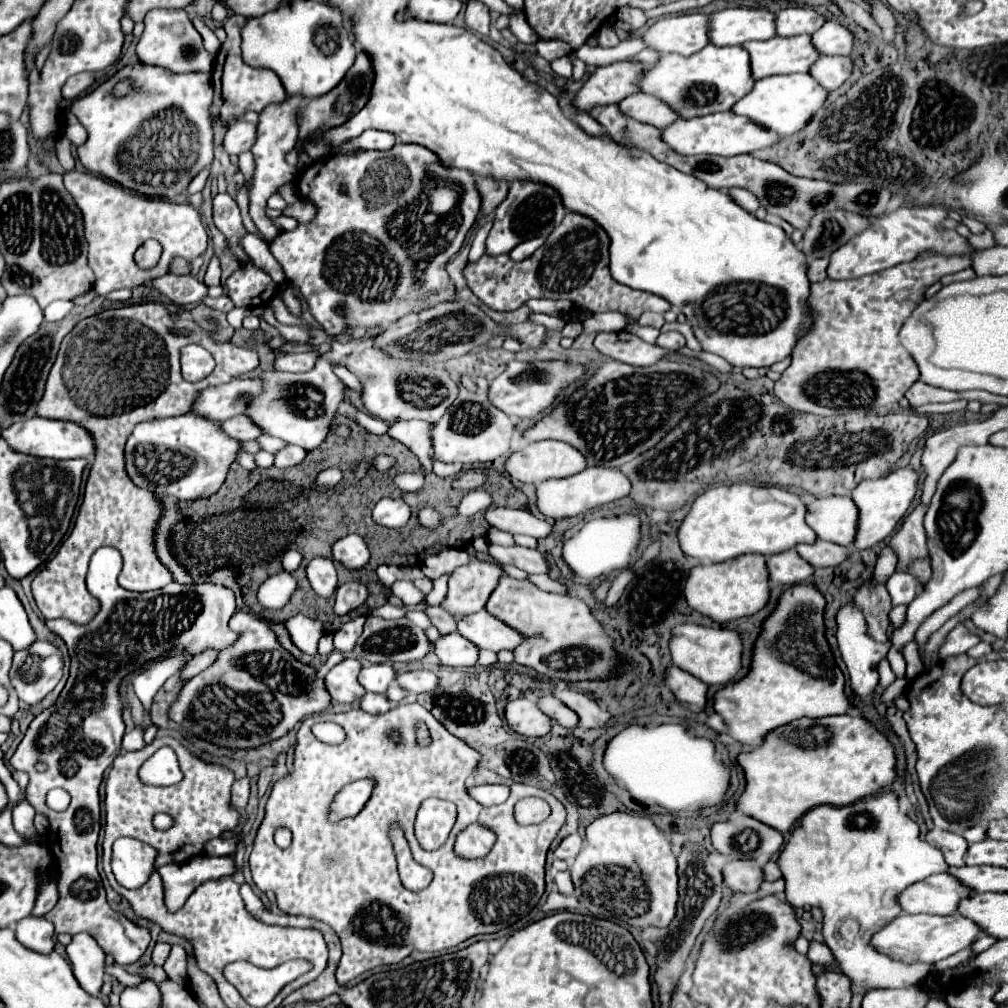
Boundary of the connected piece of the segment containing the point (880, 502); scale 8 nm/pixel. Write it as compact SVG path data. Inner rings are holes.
M906 466L906 468L894 470L888 476L882 476L878 480L864 480L852 490L850 498L854 500L854 504L858 508L858 526L856 526L856 538L852 544L854 550L868 550L894 532L896 524L908 512L908 508L916 496L916 482L918 482L918 474Z

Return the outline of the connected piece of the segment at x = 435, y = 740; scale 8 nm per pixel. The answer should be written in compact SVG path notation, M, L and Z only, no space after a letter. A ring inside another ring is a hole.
M402 704L376 716L362 710L333 713L332 722L340 724L346 732L346 740L338 746L328 746L314 738L310 728L315 720L307 718L297 732L294 772L282 776L272 786L249 866L255 885L262 892L272 890L282 912L316 916L316 920L324 920L332 926L342 942L342 960L336 970L340 986L346 986L376 966L398 964L410 956L412 950L438 952L454 948L472 936L498 932L504 926L512 926L520 918L520 910L522 916L526 916L538 904L544 894L546 852L566 820L564 806L552 794L528 784L514 783L510 786L510 798L504 804L489 808L478 804L468 794L466 780L476 768L480 754L452 736L420 704ZM416 720L426 722L430 728L432 744L426 748L414 744ZM392 734L398 734L398 742L392 740ZM362 778L376 780L366 808L338 824L329 823L326 808L334 792ZM526 790L538 790L532 792L532 796L546 798L552 808L542 824L518 826L514 822L514 806L520 798L526 798ZM426 798L450 800L457 807L456 824L448 842L434 852L422 850L414 838L416 810ZM390 822L400 822L416 862L434 872L434 880L428 888L412 892L402 886L392 844L386 836ZM474 822L490 828L496 834L496 842L484 858L468 860L454 852L454 840L458 832ZM279 826L292 832L292 844L286 849L278 848L273 837L269 837ZM478 884L490 888L490 894L486 894L486 890L482 894L482 902L490 908L490 924L484 924L472 908L472 892ZM384 908L402 924L402 930L398 936L390 940L384 938L382 942L382 938L374 938L374 932L384 930Z

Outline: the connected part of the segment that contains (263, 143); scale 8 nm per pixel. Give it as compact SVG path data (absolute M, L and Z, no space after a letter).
M294 96L288 98L284 104L280 106L270 106L266 108L266 112L260 114L260 122L258 122L258 132L256 132L256 142L252 144L250 152L254 156L254 174L248 182L248 212L250 218L254 220L254 224L268 242L272 242L278 236L278 228L274 226L272 218L266 214L266 200L276 192L278 186L292 182L296 170L292 166L288 166L286 162L286 154L294 148L296 144L296 110L302 108L302 98Z

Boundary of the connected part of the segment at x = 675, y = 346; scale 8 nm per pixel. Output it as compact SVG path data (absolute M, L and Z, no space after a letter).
M666 332L666 334L660 334L660 336L658 336L656 344L658 344L660 348L670 350L670 352L678 352L680 348L686 346L686 340L684 340L684 336L682 336L680 332Z

